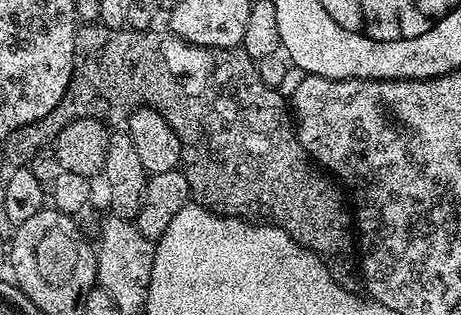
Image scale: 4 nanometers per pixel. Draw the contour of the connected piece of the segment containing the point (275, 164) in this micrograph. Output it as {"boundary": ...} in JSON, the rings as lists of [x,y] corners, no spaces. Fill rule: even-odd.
{"boundary":[[[99,23],[77,26],[76,36],[74,37],[74,69],[72,74],[75,75],[76,79],[80,79],[80,83],[88,83],[88,87],[92,87],[92,91],[96,91],[96,95],[104,95],[104,99],[108,99],[108,103],[124,103],[124,107],[128,107],[128,103],[131,103],[134,108],[148,107],[150,110],[156,110],[158,114],[161,114],[171,128],[176,128],[176,131],[179,131],[179,135],[183,136],[184,149],[187,151],[188,175],[191,175],[196,195],[203,200],[203,203],[210,207],[215,207],[218,211],[227,211],[229,214],[272,218],[277,223],[284,224],[284,227],[290,232],[290,237],[298,246],[305,247],[308,251],[313,251],[314,254],[320,256],[327,263],[329,271],[342,285],[342,289],[359,292],[362,287],[362,279],[357,274],[357,264],[353,260],[352,263],[348,260],[348,254],[351,251],[353,254],[354,251],[354,219],[346,206],[345,192],[317,166],[312,156],[304,150],[304,146],[301,143],[294,145],[295,135],[290,135],[290,129],[294,126],[294,119],[290,114],[290,107],[286,102],[285,96],[283,99],[279,95],[281,92],[277,88],[266,85],[262,81],[262,78],[259,76],[257,60],[251,59],[241,46],[193,47],[191,43],[177,39],[171,33],[163,35],[162,32],[156,30],[133,31],[125,29],[119,31],[118,29],[102,27]]]}

